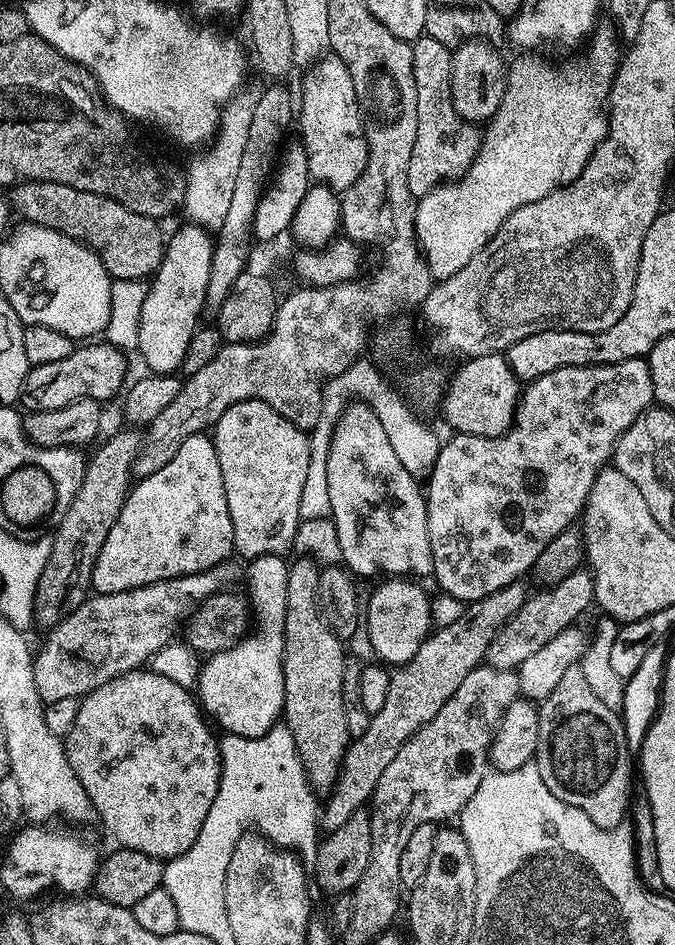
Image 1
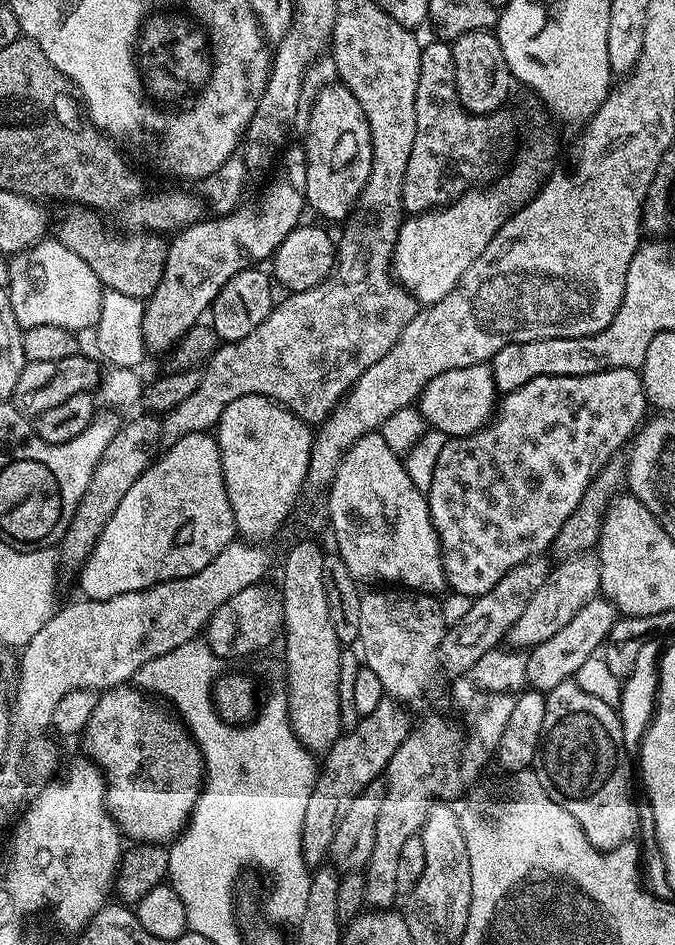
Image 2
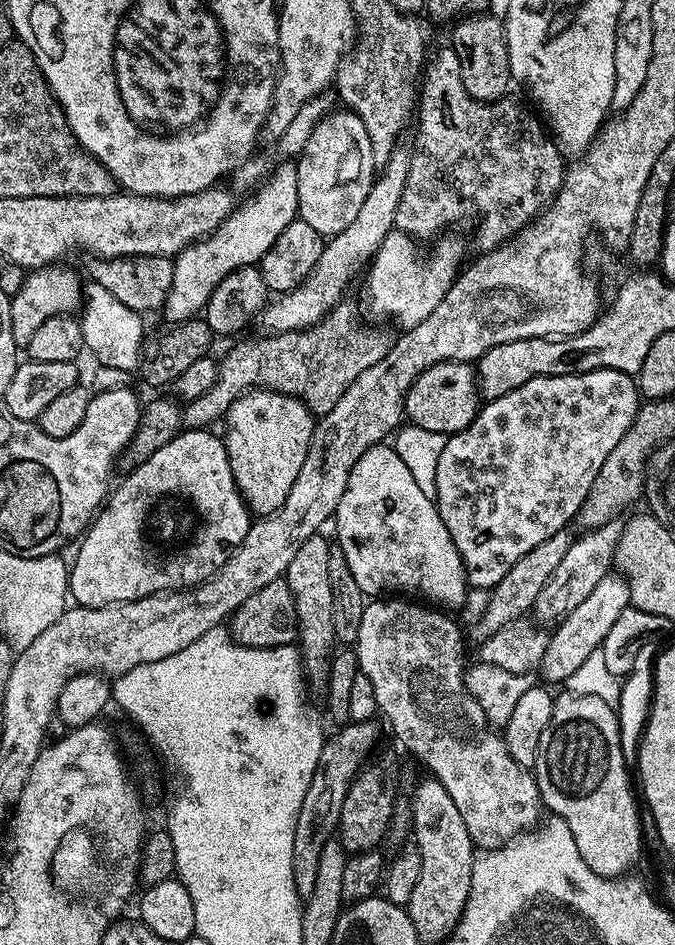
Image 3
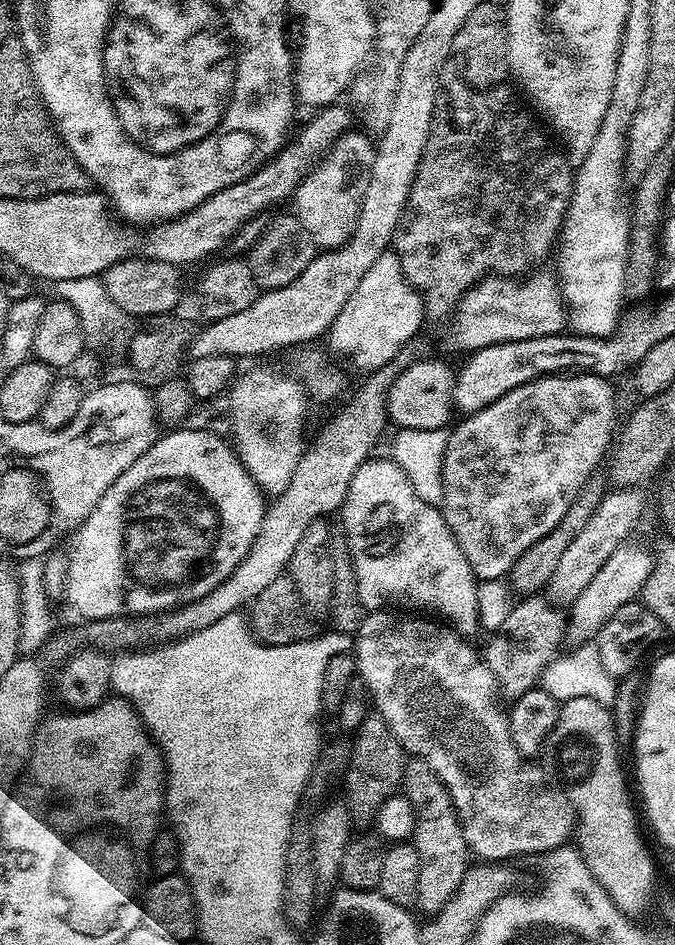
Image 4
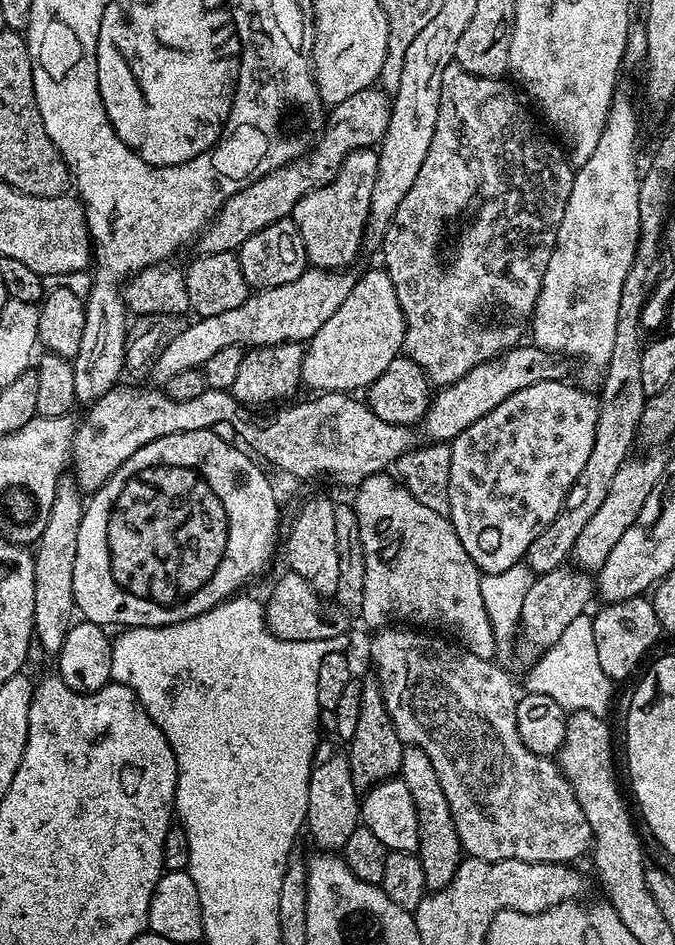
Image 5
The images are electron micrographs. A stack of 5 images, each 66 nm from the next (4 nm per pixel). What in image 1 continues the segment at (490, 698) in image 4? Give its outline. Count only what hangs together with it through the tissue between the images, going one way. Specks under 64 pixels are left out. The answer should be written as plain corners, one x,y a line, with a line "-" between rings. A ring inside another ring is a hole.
388,578
383,582
385,584
378,585
368,596
368,609
364,608
362,612
362,630
368,636
372,656
377,661
388,666
403,666
406,662
410,662
410,658
414,658
414,654
418,654
418,648
433,631
434,623
431,616
433,597
427,596
416,585
419,583
408,578

